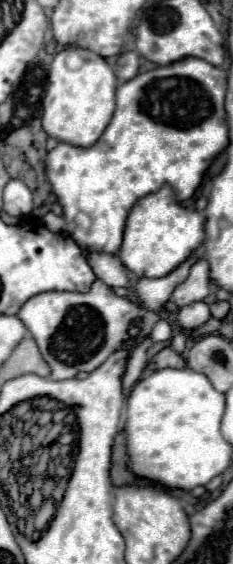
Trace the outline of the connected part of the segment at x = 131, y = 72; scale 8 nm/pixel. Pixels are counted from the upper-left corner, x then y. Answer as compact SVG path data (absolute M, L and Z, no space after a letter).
M124 52L116 62L116 78L118 82L126 82L138 74L138 54L136 52Z

